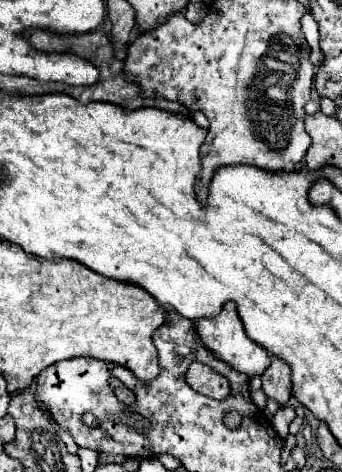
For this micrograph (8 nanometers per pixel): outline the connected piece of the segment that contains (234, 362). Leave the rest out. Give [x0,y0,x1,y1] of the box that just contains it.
[195,301,271,377]

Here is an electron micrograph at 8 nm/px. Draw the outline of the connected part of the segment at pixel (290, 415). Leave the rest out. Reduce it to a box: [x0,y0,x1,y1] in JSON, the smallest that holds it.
[271,405,297,437]

